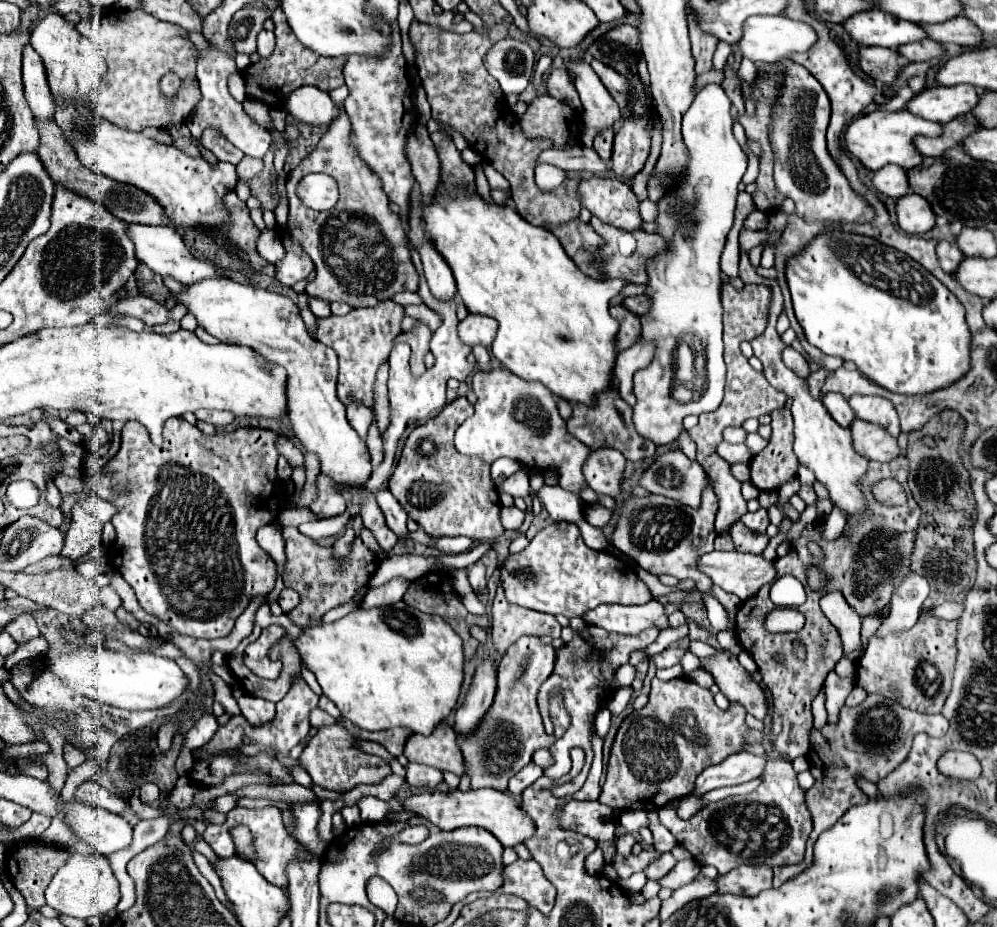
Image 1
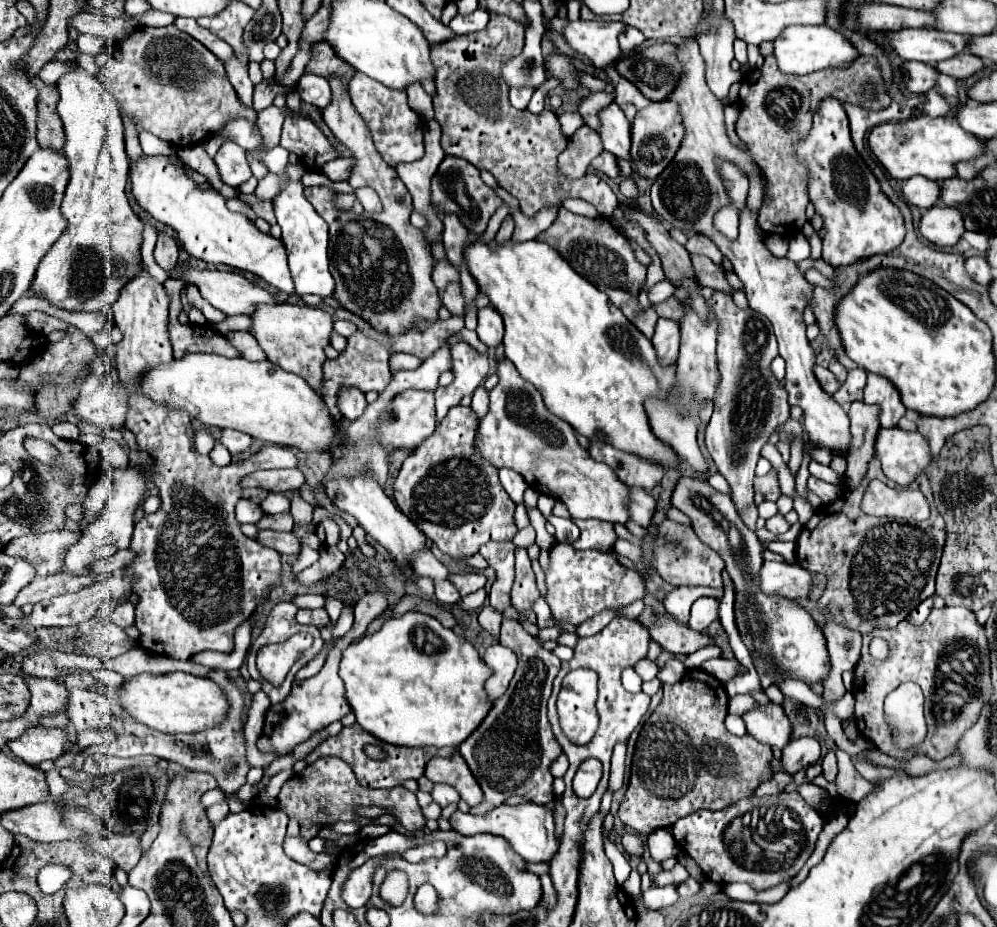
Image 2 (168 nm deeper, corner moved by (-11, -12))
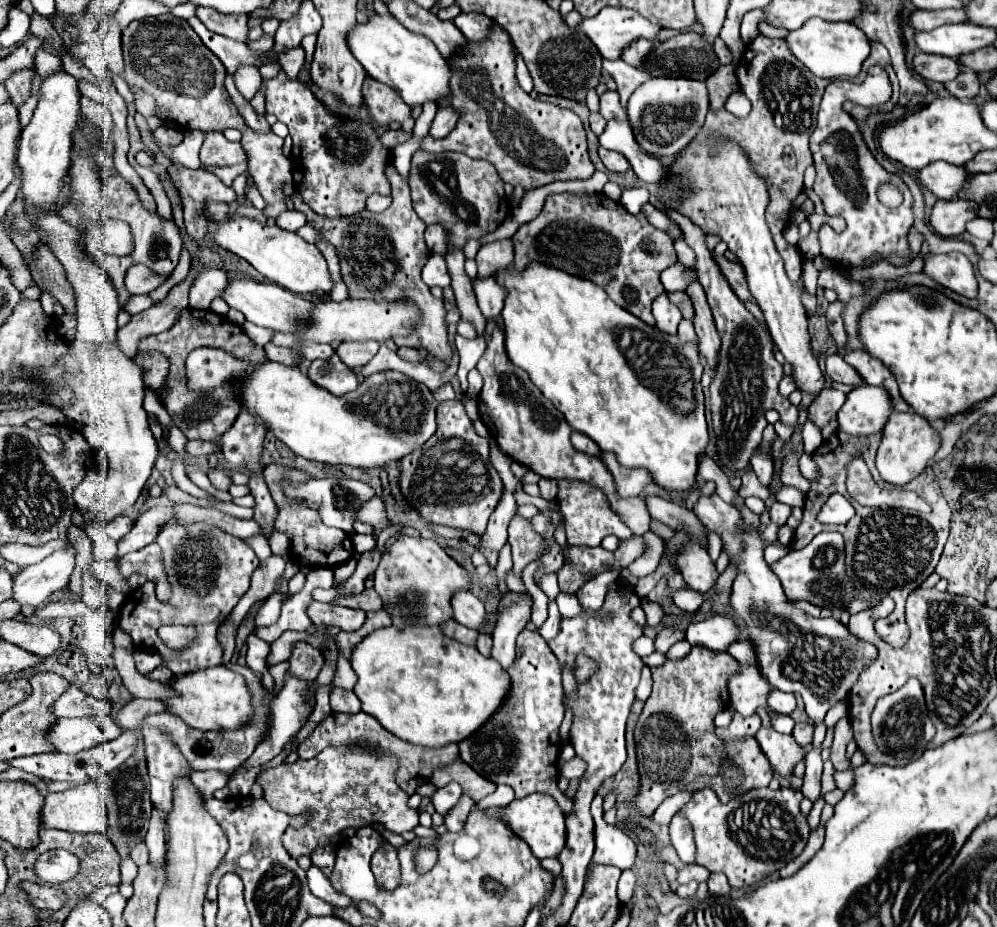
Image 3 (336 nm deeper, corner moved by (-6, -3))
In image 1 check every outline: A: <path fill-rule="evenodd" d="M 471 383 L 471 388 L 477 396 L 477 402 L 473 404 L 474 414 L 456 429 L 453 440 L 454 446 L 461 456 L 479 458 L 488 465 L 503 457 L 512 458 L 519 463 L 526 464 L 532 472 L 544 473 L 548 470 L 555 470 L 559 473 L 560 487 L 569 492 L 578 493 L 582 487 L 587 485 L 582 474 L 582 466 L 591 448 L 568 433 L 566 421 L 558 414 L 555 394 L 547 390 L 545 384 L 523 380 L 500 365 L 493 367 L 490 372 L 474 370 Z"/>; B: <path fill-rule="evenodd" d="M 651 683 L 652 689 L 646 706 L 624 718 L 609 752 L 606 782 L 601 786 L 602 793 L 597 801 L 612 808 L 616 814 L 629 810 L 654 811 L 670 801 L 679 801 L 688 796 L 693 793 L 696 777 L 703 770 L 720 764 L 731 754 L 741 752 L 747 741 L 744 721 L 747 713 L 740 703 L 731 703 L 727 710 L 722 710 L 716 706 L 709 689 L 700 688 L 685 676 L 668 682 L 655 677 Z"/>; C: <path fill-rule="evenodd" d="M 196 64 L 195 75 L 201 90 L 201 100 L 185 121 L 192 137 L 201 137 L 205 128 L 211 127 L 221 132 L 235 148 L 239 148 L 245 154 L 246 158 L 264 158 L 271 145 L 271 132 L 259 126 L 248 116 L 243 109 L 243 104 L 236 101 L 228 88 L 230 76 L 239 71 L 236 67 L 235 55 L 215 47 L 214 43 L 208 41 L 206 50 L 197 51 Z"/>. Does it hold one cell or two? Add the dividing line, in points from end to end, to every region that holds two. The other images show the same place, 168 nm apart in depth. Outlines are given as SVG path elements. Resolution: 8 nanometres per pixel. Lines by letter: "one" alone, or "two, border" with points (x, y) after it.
A: one
B: one
C: one

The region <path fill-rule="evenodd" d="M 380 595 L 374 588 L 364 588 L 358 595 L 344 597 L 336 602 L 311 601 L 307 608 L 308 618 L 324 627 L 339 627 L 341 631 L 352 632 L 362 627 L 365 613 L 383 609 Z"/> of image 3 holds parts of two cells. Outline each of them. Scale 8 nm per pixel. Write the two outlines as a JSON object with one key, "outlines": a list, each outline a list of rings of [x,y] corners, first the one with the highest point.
{"outlines":[[[[364,588],[358,595],[338,599],[335,604],[352,609],[361,609],[361,611],[366,613],[383,609],[384,602],[382,602],[380,595],[378,595],[374,588]]],[[[311,601],[307,608],[308,618],[313,623],[324,627],[339,627],[341,631],[352,632],[362,627],[365,621],[365,611],[337,605],[335,602]]]]}

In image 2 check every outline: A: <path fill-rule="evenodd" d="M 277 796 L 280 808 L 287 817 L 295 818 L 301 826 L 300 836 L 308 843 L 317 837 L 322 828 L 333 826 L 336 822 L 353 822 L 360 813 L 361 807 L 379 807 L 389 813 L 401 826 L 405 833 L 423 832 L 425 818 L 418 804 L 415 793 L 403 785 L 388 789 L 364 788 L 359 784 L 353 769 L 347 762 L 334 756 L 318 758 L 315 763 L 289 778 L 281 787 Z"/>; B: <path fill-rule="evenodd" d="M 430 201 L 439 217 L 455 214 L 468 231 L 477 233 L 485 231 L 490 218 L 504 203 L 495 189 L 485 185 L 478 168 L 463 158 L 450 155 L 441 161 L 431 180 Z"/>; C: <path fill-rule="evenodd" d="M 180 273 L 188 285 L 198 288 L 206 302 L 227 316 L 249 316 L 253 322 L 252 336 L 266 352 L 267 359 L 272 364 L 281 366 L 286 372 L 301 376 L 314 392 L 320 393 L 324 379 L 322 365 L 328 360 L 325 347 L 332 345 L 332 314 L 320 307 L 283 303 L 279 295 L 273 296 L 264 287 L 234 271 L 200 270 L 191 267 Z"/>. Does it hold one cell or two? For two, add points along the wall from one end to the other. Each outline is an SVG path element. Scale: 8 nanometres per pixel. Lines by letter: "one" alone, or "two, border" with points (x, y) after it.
A: one
B: one
C: two, border (280, 302), (275, 304), (258, 304), (250, 316)

